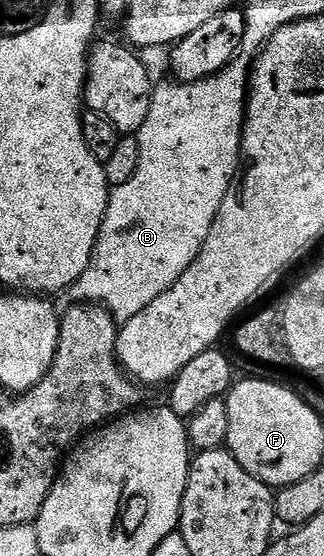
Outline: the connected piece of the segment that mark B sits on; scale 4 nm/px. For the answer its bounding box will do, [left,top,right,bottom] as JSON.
[66,54,253,322]

